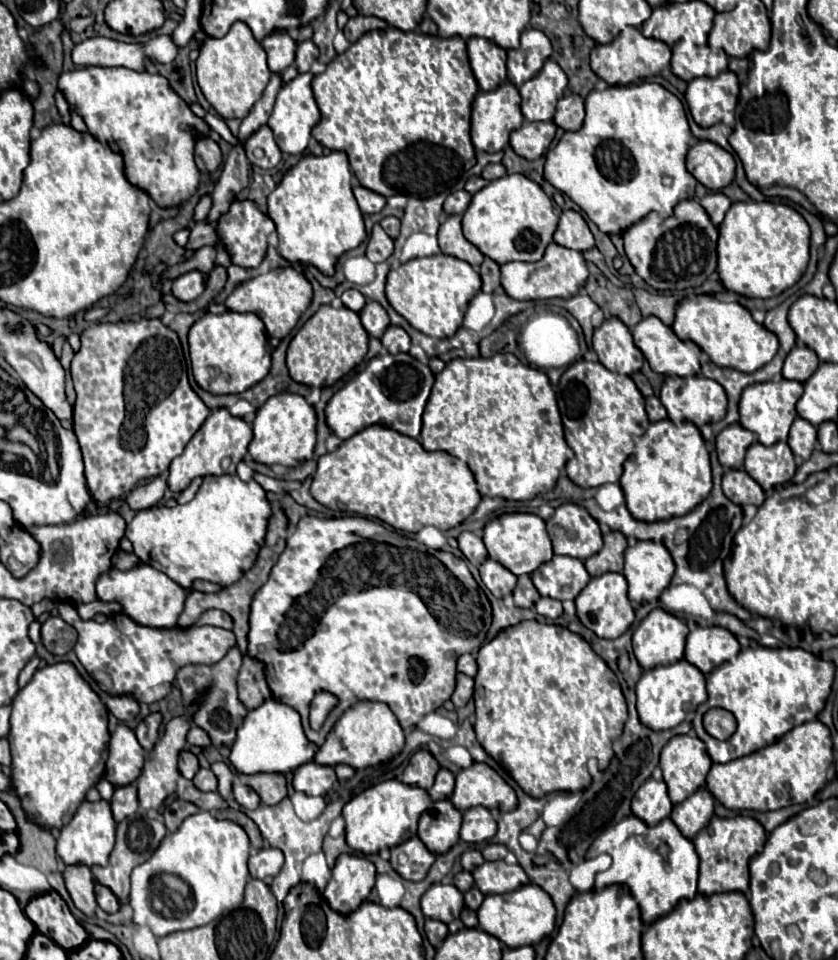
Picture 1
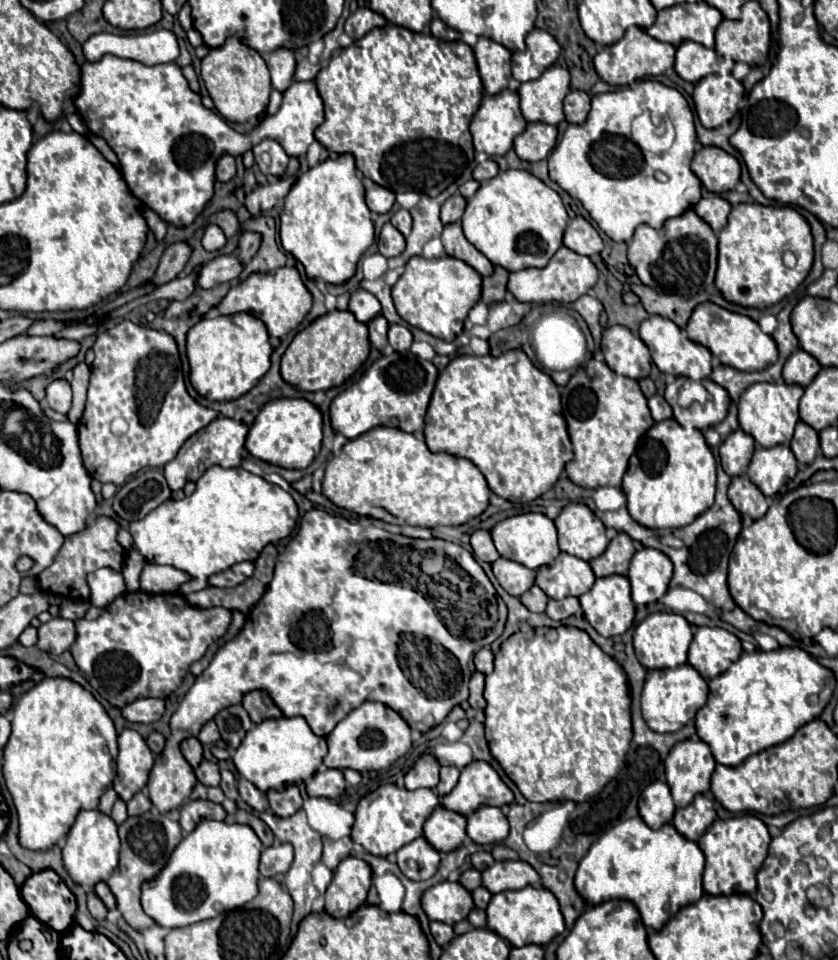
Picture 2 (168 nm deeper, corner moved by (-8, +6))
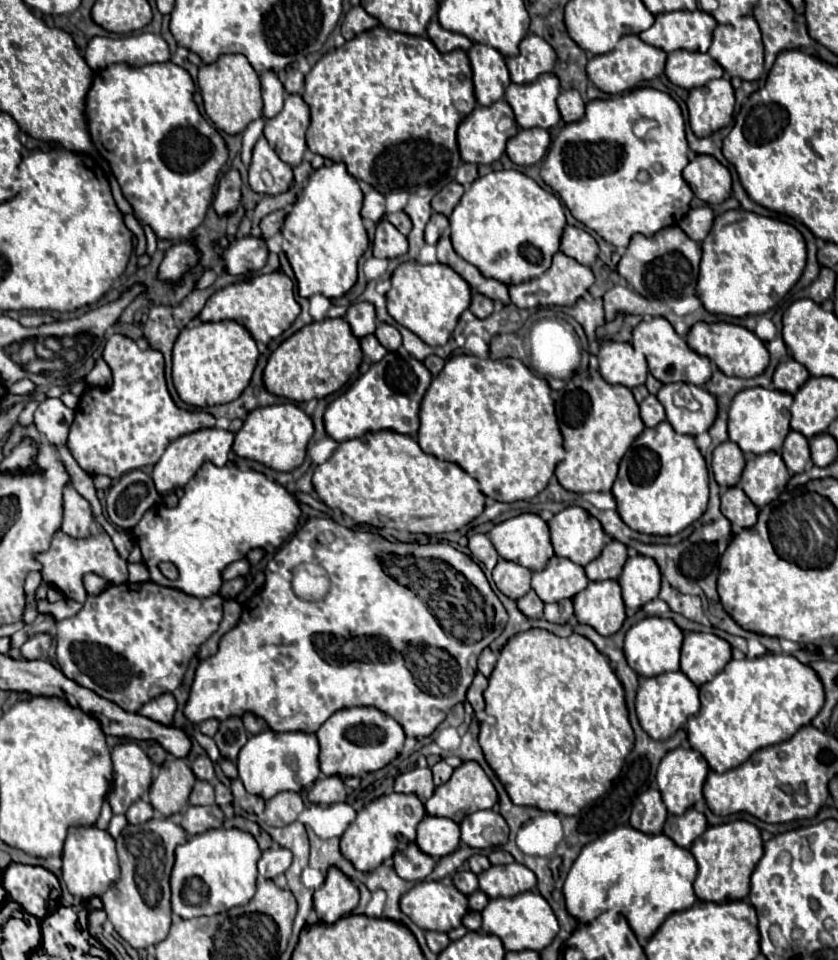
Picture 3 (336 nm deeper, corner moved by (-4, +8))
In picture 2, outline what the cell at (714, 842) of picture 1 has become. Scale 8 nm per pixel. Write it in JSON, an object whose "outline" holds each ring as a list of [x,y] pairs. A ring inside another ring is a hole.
{"outline":[[[744,814],[728,820],[716,820],[698,840],[698,846],[706,856],[706,868],[704,868],[706,894],[730,896],[730,894],[756,892],[756,872],[760,870],[764,858],[768,856],[768,846],[770,846],[768,828],[760,818]]]}

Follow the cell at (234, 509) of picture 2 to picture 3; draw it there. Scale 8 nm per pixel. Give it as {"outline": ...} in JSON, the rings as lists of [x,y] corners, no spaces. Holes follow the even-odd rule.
{"outline":[[[206,462],[186,484],[186,492],[174,508],[156,506],[146,510],[128,534],[140,546],[152,582],[206,598],[220,590],[222,570],[230,562],[244,558],[252,548],[280,548],[294,532],[298,518],[298,502],[282,484],[268,480],[256,470],[238,470],[236,466],[218,468]],[[160,562],[172,562],[180,572],[178,580],[172,582],[160,574]]]}

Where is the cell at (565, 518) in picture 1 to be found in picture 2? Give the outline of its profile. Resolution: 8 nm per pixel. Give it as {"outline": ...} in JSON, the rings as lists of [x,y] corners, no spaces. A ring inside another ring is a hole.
{"outline":[[[572,502],[564,506],[554,524],[558,530],[560,550],[580,560],[588,562],[600,556],[608,546],[604,524],[586,504]]]}

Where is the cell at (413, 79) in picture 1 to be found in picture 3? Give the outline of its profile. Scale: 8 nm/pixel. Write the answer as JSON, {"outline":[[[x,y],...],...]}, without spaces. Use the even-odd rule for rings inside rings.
{"outline":[[[384,26],[366,30],[342,48],[324,54],[306,74],[306,90],[302,96],[312,112],[312,122],[306,132],[308,148],[334,162],[344,162],[354,178],[368,182],[380,194],[392,190],[416,192],[422,186],[450,182],[462,162],[456,142],[458,124],[476,106],[472,68],[464,50],[442,54],[424,36],[394,32]]]}

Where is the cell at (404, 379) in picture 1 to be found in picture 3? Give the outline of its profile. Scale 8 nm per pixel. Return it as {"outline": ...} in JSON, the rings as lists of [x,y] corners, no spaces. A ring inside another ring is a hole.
{"outline":[[[388,352],[382,362],[374,362],[366,374],[356,378],[346,392],[332,400],[324,412],[324,426],[336,442],[360,438],[366,432],[394,430],[400,434],[416,436],[420,428],[418,410],[432,376],[420,360],[406,360],[398,352]]]}

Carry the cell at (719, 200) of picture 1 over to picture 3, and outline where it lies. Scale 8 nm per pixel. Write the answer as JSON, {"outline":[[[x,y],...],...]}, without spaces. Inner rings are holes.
{"outline":[[[698,206],[694,210],[690,210],[686,214],[686,218],[682,218],[682,222],[678,222],[678,226],[696,242],[702,242],[706,238],[706,234],[712,230],[712,222],[714,222],[714,212],[710,206]]]}

